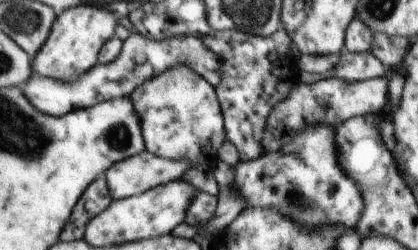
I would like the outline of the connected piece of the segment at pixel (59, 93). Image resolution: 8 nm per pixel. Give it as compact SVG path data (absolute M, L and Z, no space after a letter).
M138 32L123 41L119 56L107 64L97 64L90 71L83 73L76 81L63 82L52 78L40 77L33 73L28 79L28 89L24 92L32 105L45 114L64 115L72 110L91 108L93 105L129 96L136 87L146 80L156 77L159 73L175 65L192 65L196 73L200 73L215 88L223 80L223 65L221 57L215 51L210 51L200 37L178 36L155 40L144 37Z

